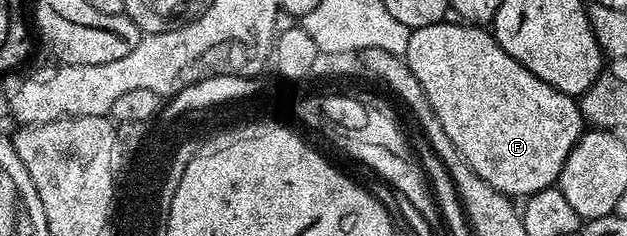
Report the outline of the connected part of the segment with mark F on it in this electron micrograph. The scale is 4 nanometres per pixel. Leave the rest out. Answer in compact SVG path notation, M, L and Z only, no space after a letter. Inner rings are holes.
M447 19L412 29L404 58L411 74L420 81L448 139L480 179L511 199L531 197L536 191L549 189L557 182L564 159L568 159L572 147L584 132L582 113L575 98L532 75L528 67L512 59L512 55L500 47L493 32L476 25Z

